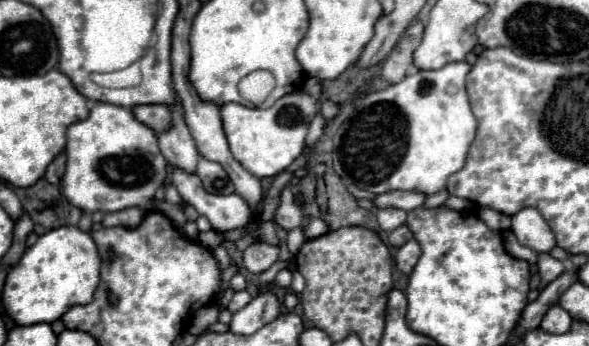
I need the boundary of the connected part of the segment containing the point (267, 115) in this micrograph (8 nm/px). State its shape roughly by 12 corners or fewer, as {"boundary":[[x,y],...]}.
{"boundary":[[319,100],[223,104],[233,158],[257,178],[291,166]]}

